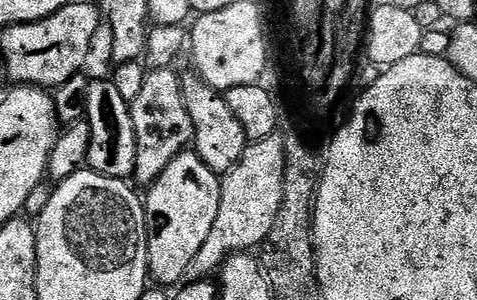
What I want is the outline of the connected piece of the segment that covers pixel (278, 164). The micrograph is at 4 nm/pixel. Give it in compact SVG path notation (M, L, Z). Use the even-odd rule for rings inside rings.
M274 134L254 140L246 147L245 153L221 176L219 214L207 242L189 267L190 281L212 277L231 256L260 249L265 243L271 226L275 226L275 214L279 214L279 202L283 202L283 170L285 169L285 137Z

